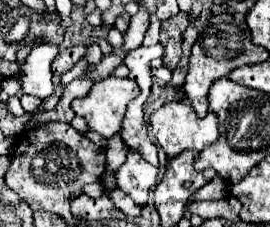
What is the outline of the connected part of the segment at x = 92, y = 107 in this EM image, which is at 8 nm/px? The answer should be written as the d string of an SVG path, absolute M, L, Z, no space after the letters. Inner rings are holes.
M107 78L95 84L87 96L73 100L73 112L85 118L87 126L111 138L121 128L127 104L139 94L139 86L129 78Z

